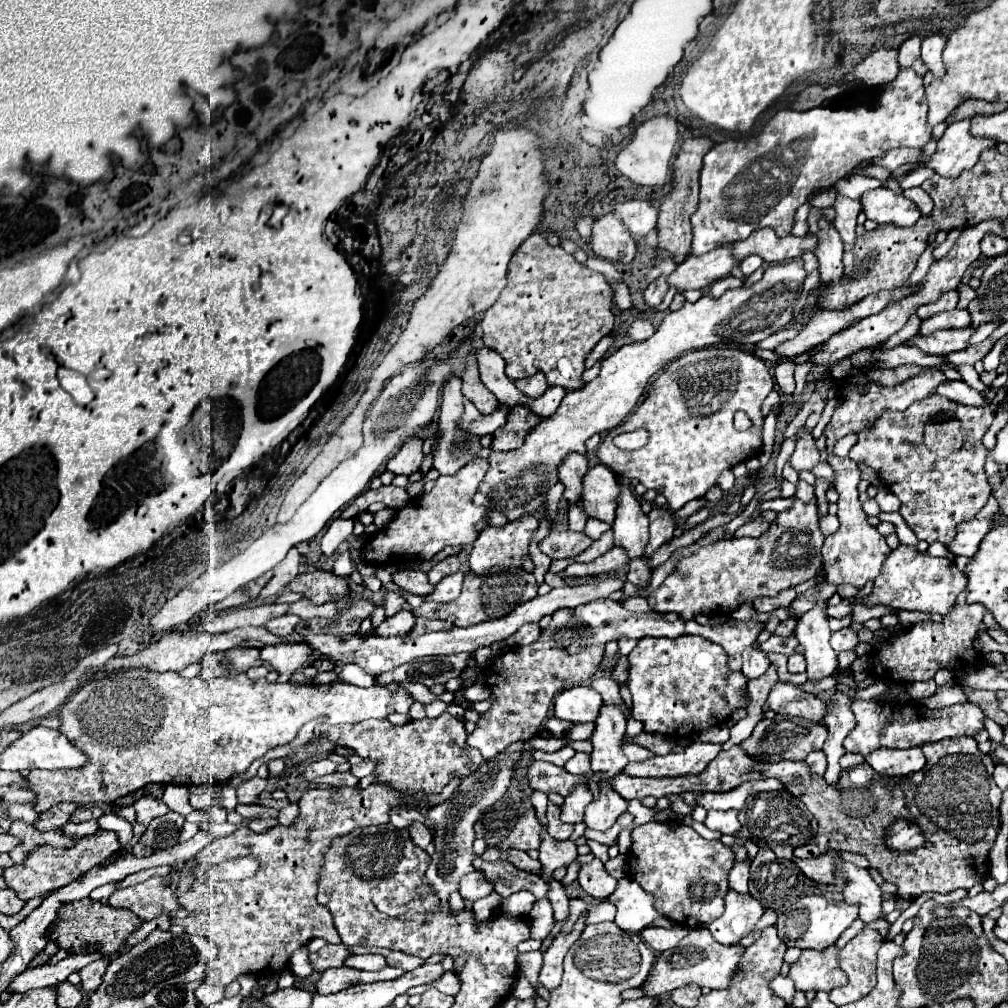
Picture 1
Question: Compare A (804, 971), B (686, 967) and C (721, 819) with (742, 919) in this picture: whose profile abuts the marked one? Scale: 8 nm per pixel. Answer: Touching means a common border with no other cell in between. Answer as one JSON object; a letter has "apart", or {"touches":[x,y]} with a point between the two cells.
{"A":"apart","B":{"touches":[716,941]},"C":"apart"}

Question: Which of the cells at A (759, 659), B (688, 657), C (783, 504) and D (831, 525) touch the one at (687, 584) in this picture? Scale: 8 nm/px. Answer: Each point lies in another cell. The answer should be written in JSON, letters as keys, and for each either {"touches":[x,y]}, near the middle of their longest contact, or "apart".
{"A":"apart","B":"apart","C":{"touches":[787,509]},"D":{"touches":[819,528]}}

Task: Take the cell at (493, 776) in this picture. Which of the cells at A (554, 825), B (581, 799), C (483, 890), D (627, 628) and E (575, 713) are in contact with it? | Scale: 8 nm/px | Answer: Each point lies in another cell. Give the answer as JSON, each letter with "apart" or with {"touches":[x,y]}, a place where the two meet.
{"A":"apart","B":"apart","C":{"touches":[462,878]},"D":{"touches":[506,747]},"E":"apart"}

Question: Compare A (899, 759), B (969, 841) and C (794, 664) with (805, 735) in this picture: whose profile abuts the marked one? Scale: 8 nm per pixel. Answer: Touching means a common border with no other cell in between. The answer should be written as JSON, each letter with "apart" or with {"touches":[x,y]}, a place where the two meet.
{"A":"apart","B":{"touches":[768,762]},"C":"apart"}

